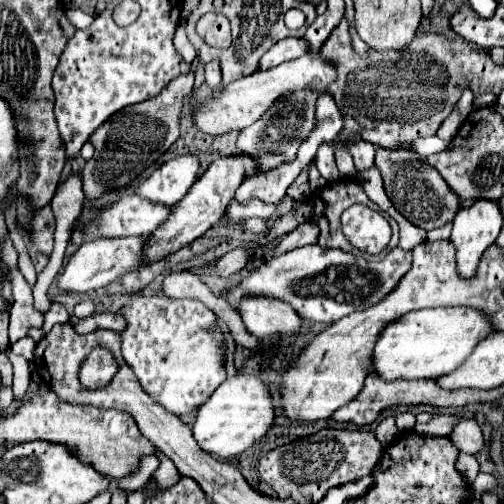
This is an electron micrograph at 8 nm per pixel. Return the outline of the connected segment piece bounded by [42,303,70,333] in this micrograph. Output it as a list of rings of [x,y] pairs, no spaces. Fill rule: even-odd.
[[[54,303],[52,307],[50,307],[50,311],[46,311],[44,313],[44,333],[48,333],[54,325],[60,325],[60,323],[68,323],[70,321],[70,315],[68,315],[68,311],[66,311],[66,307],[64,305],[58,305],[58,303]]]

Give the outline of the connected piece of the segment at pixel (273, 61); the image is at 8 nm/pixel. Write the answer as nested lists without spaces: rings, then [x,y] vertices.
[[[282,39],[280,43],[276,43],[272,49],[268,49],[260,63],[258,63],[258,71],[266,71],[266,69],[272,69],[280,63],[286,63],[286,61],[292,61],[296,57],[302,57],[306,55],[306,47],[304,47],[304,41],[300,39]]]

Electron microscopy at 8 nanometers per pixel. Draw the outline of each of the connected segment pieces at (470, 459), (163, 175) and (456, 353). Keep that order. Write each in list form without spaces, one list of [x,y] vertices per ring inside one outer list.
[[[458,453],[456,471],[466,479],[466,483],[474,483],[474,479],[478,475],[478,461],[476,461],[476,457],[468,455],[468,453]]]
[[[178,155],[158,167],[140,187],[134,189],[136,195],[172,207],[182,199],[198,177],[198,159],[194,155]]]
[[[436,307],[420,309],[402,315],[400,319],[388,323],[372,349],[372,371],[376,371],[384,381],[394,379],[434,379],[446,375],[484,339],[492,333],[492,325],[480,311],[470,311],[470,307]]]

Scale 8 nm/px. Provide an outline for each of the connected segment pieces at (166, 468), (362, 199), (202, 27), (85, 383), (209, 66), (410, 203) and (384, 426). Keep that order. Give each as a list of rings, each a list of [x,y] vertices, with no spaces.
[[[156,449],[156,457],[160,459],[160,467],[154,471],[152,479],[156,479],[156,485],[158,485],[158,489],[162,491],[164,487],[172,487],[172,485],[180,479],[180,473],[176,471],[174,463],[172,463],[168,457],[162,455],[160,449]]]
[[[338,181],[332,187],[324,187],[322,191],[318,191],[314,195],[312,201],[312,221],[320,227],[320,239],[318,245],[324,249],[332,249],[338,247],[342,251],[350,251],[356,253],[356,249],[352,247],[352,243],[344,237],[344,233],[340,233],[340,217],[344,213],[344,209],[348,209],[350,205],[356,203],[364,203],[372,207],[372,201],[366,197],[364,189],[360,183],[356,181]]]
[[[207,13],[196,24],[198,35],[212,47],[230,47],[230,21],[222,13]]]
[[[98,345],[92,349],[92,353],[80,365],[78,379],[84,389],[94,391],[94,389],[106,387],[114,379],[116,373],[118,373],[118,363],[114,361],[112,351]]]
[[[212,59],[212,61],[206,63],[206,83],[208,83],[212,89],[216,89],[216,87],[220,85],[220,81],[222,81],[220,63],[218,63],[218,59]]]
[[[376,149],[376,167],[382,173],[386,195],[390,197],[392,205],[416,227],[422,227],[426,231],[444,227],[446,223],[452,223],[456,213],[462,209],[458,195],[450,189],[450,185],[440,177],[440,173],[422,163],[416,161],[414,153],[408,151],[392,151],[392,149]]]
[[[386,417],[384,421],[380,421],[380,425],[376,427],[376,437],[378,437],[378,441],[384,445],[384,447],[388,447],[390,443],[394,443],[394,439],[400,435],[400,431],[398,431],[398,427],[394,425],[394,417]]]

